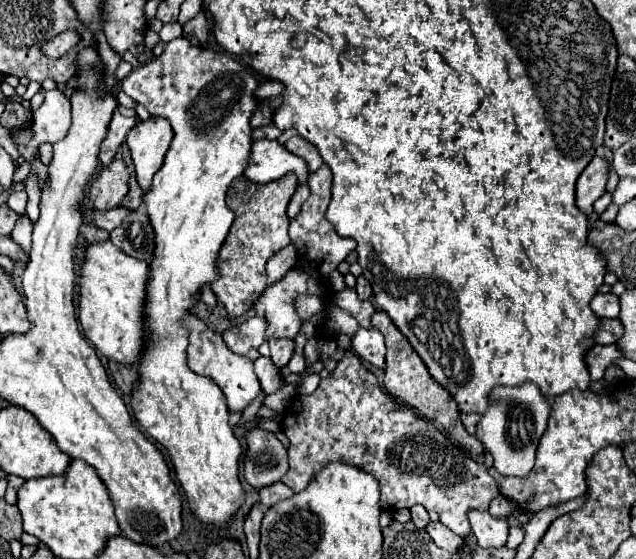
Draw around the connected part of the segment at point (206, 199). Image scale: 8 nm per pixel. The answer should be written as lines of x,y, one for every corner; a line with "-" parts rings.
183,37
169,41
163,55
135,69
121,83
123,91
131,99
141,103
151,115
161,113
163,117
167,117
175,131
163,167
153,177
149,191
143,193
147,217
155,231
155,249
153,261
149,263
149,279
145,287
145,347
139,359
139,379
131,393
131,407
137,423
145,429
145,433
167,449
175,469
175,477
183,487
195,515
205,523
215,523
221,527
231,521
231,517
245,501
245,491
239,481
241,445
227,423
229,409
221,389
209,377
201,377
187,367
185,349
189,343
189,331
183,325
183,315
191,311
201,289
219,277
219,249
235,217
233,211
225,205
225,193
231,181
243,175
249,161
249,149
253,143
249,119
259,103
253,97
257,85
259,83
255,75
241,61
223,51
195,47

